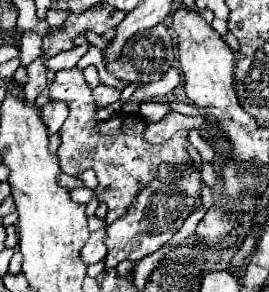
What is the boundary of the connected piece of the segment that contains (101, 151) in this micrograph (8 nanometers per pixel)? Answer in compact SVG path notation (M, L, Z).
M77 68L59 70L55 80L49 84L51 100L61 100L69 106L69 118L61 126L61 146L59 146L59 162L61 170L69 176L79 176L81 172L93 168L97 172L97 198L109 206L105 222L111 224L119 214L127 214L127 206L135 200L135 194L147 182L157 178L159 164L169 164L179 168L183 162L191 162L193 158L187 152L187 130L179 130L165 144L149 144L145 140L147 122L139 114L115 114L107 120L95 118L99 108L95 106L93 92L83 78L83 72Z

